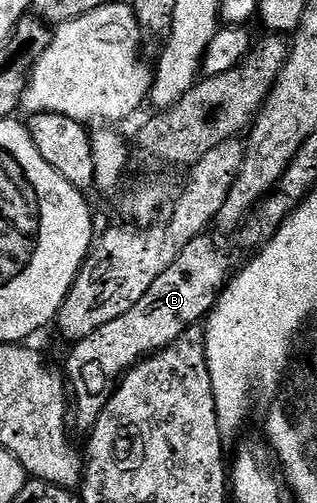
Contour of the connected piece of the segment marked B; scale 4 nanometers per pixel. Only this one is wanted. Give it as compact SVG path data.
M209 236L191 240L191 244L175 256L175 264L147 288L147 296L143 296L139 304L123 312L123 316L115 316L111 324L103 324L103 328L91 332L91 336L72 343L70 350L73 351L63 365L63 374L71 391L71 414L76 429L78 426L84 432L92 431L122 378L138 362L165 350L179 340L183 332L208 319L230 278L229 258Z

